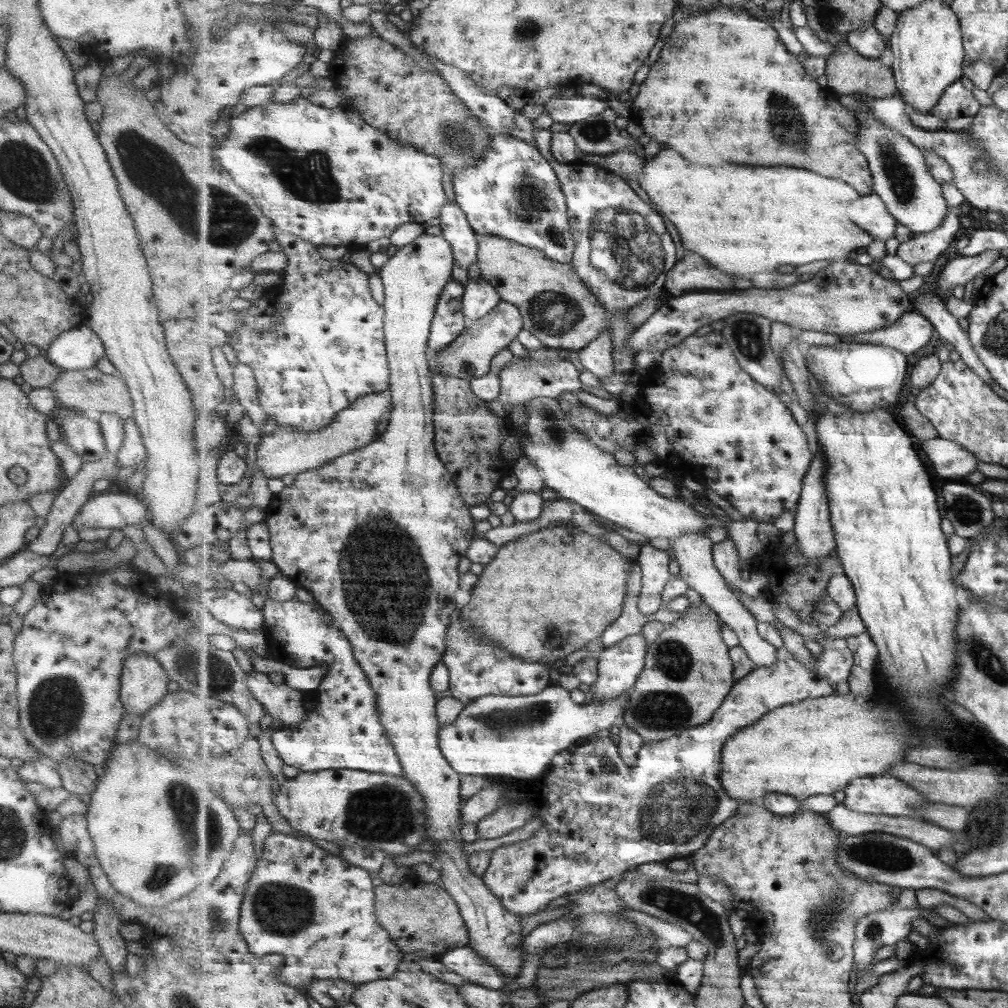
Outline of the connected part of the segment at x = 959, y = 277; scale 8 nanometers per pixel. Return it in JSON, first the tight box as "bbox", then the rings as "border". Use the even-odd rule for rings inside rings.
{"bbox":[937,250,999,298],"border":[[[991,250],[978,256],[962,256],[947,262],[939,274],[937,293],[947,298],[959,286],[968,288],[971,280],[981,276],[999,257],[999,251]]]}

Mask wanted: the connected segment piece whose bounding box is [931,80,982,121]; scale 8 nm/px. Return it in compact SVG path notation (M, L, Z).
M959 80L947 88L931 114L946 121L947 118L961 118L961 116L974 117L981 107L975 94L965 88L963 82Z

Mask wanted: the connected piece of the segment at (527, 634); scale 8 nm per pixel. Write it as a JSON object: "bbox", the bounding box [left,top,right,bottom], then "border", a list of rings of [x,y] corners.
{"bbox":[459,524,637,664],"border":[[[572,524],[541,528],[519,540],[500,547],[497,556],[485,565],[478,577],[470,601],[459,615],[483,636],[491,636],[501,648],[511,648],[513,656],[523,661],[550,664],[567,659],[577,650],[599,639],[623,612],[623,598],[627,596],[627,570],[637,564],[636,559],[624,557],[598,536],[583,532]]]}

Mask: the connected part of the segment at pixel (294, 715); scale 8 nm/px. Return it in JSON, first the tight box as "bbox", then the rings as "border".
{"bbox":[247,673,310,728],"border":[[[247,673],[247,686],[255,699],[269,712],[274,720],[281,720],[281,728],[289,726],[299,726],[309,718],[310,710],[305,710],[303,706],[303,694],[299,690],[291,688],[287,684],[279,686],[271,683],[270,677],[266,673]]]}

